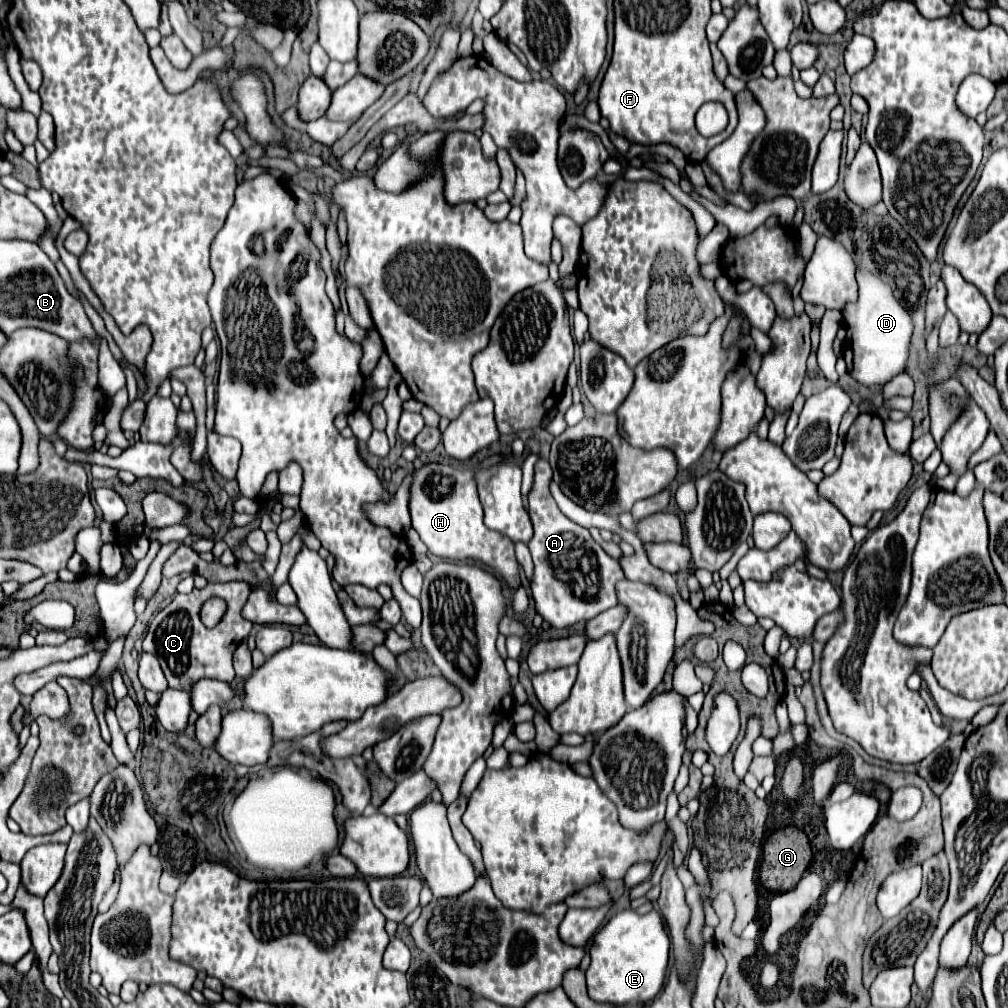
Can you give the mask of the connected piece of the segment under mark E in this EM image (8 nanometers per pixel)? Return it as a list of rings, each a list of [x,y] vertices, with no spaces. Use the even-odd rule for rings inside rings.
[[[634,910],[618,912],[616,916],[608,920],[604,928],[598,930],[590,946],[592,962],[586,972],[586,984],[588,984],[590,998],[594,998],[596,1002],[610,1002],[614,1006],[652,1002],[664,984],[664,976],[668,968],[668,952],[670,952],[670,938],[668,938],[664,918],[660,912],[652,910],[650,914],[644,914],[644,916],[636,914]]]

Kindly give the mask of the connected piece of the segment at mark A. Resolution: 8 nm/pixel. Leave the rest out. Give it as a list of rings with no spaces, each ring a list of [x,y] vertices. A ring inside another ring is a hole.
[[[542,458],[536,464],[534,488],[528,494],[528,512],[534,526],[534,538],[528,544],[534,560],[534,578],[530,590],[536,604],[536,612],[552,628],[570,628],[576,622],[596,618],[604,610],[616,606],[618,604],[616,584],[626,576],[622,572],[620,562],[608,556],[586,528],[578,526],[560,512],[558,504],[554,502],[548,490],[550,478],[552,478],[550,464],[548,460]],[[556,576],[570,576],[570,582],[562,582]],[[572,582],[584,582],[584,596],[576,592]]]

